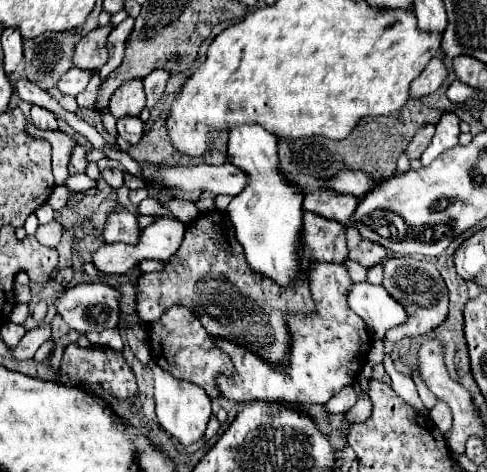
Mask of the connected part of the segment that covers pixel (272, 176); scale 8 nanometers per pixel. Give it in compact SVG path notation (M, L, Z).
M259 124L235 126L229 132L227 154L229 154L231 164L235 164L237 168L241 168L243 172L249 174L249 186L239 196L235 196L231 200L231 204L227 206L227 212L235 226L237 238L245 250L245 258L255 272L269 276L277 284L291 284L297 278L297 270L307 268L307 264L301 264L303 260L299 254L299 226L301 226L301 214L303 214L303 208L301 208L303 194L299 192L299 188L287 186L287 180L283 180L283 176L277 168L277 164L279 164L277 162L277 136L263 130L263 126L259 126Z

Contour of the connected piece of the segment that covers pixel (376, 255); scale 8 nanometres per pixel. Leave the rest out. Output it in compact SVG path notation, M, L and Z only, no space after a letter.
M347 226L345 230L345 238L347 238L347 250L349 250L349 260L369 268L373 264L379 264L385 256L387 256L387 250L371 240L365 240L361 238L359 230L355 226Z

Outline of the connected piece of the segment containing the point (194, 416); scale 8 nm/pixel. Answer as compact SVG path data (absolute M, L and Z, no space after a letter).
M153 360L149 362L149 370L153 372L153 380L155 380L155 412L157 412L157 420L161 424L161 428L171 434L173 438L177 438L181 444L193 444L195 440L199 440L205 434L205 426L209 422L211 416L211 398L203 392L203 388L185 382L185 380L177 380L175 376L171 376L169 372L165 372L163 368L159 368Z

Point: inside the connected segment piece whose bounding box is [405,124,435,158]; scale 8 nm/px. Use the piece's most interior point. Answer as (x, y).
(422, 137)

